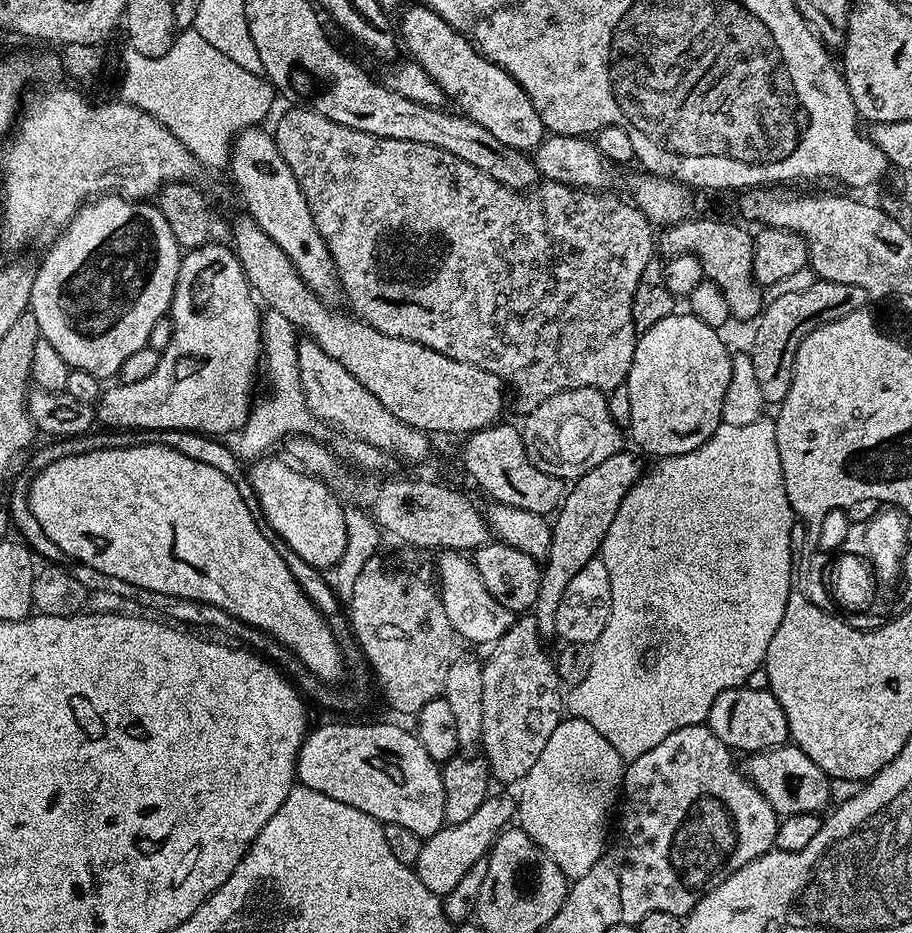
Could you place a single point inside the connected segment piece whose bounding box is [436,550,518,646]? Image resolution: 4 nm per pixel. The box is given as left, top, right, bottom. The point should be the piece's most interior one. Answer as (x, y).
(474, 613)

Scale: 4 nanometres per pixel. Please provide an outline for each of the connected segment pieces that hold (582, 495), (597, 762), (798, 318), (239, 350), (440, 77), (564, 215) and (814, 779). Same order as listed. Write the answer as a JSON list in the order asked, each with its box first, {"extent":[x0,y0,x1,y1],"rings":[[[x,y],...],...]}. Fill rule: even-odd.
[{"extent":[534,450,641,637],"rings":[[[621,450],[618,454],[606,458],[606,462],[594,466],[594,470],[579,476],[565,491],[564,499],[554,513],[554,519],[551,521],[550,550],[542,561],[540,589],[534,605],[536,630],[541,637],[556,636],[556,611],[566,594],[570,578],[574,578],[574,574],[578,574],[578,570],[582,570],[586,562],[599,557],[606,530],[610,528],[618,506],[638,479],[641,457],[635,451],[628,451]]]},{"extent":[519,718,625,881],"rings":[[[564,718],[554,730],[554,734],[546,738],[546,746],[542,746],[538,762],[530,766],[519,785],[519,827],[523,828],[526,835],[558,865],[569,881],[586,874],[586,870],[590,870],[590,866],[594,866],[594,862],[598,862],[598,858],[604,852],[604,831],[608,828],[608,815],[611,812],[613,815],[614,805],[622,792],[625,767],[625,761],[620,759],[618,750],[614,750],[614,746],[610,746],[610,742],[606,742],[606,738],[602,738],[602,734],[598,734],[598,730],[590,726],[590,722]]]},{"extent":[750,278,870,405],"rings":[[[819,278],[803,286],[789,287],[789,292],[767,301],[764,311],[755,321],[756,333],[752,336],[750,355],[754,371],[758,374],[758,386],[762,386],[762,398],[769,405],[779,405],[792,381],[792,367],[796,351],[805,336],[824,321],[836,320],[865,307],[870,297],[862,286],[850,286],[850,282],[830,282]]]},{"extent":[98,242,262,434],"rings":[[[209,242],[197,248],[189,248],[180,257],[180,269],[178,270],[178,282],[174,286],[172,295],[172,306],[170,309],[170,319],[172,321],[172,333],[169,344],[160,351],[158,366],[154,366],[154,371],[146,378],[141,378],[138,382],[129,384],[117,383],[117,388],[112,388],[103,393],[98,400],[98,420],[108,428],[153,428],[156,434],[169,430],[183,430],[186,432],[199,432],[201,434],[220,434],[216,432],[232,432],[243,428],[248,421],[248,413],[254,407],[252,400],[252,387],[256,384],[256,367],[262,364],[262,335],[261,335],[261,315],[262,308],[257,297],[252,291],[246,274],[240,265],[240,259],[236,257],[235,251],[227,243],[216,244]]]},{"extent":[398,3,546,151],"rings":[[[425,3],[414,4],[408,7],[402,14],[398,34],[401,43],[410,52],[410,57],[415,63],[422,66],[424,70],[445,92],[445,95],[454,100],[459,106],[459,111],[468,119],[478,122],[484,129],[489,130],[504,145],[520,151],[531,151],[541,143],[546,135],[544,122],[537,108],[530,102],[529,96],[504,68],[498,67],[492,60],[488,60],[480,53],[476,46],[464,36],[464,32],[456,29],[445,21],[436,11],[429,8]]]},{"extent":[274,106,654,402],"rings":[[[311,106],[290,109],[277,122],[274,135],[282,158],[286,158],[286,166],[296,168],[298,165],[298,186],[302,194],[306,194],[310,214],[336,264],[339,287],[342,292],[344,288],[348,295],[353,308],[351,311],[365,324],[391,336],[417,340],[430,350],[438,350],[438,354],[446,354],[446,358],[470,362],[482,370],[490,370],[498,374],[505,385],[510,386],[511,391],[513,388],[522,399],[532,400],[531,402],[539,402],[556,392],[571,388],[596,388],[607,394],[627,381],[638,339],[632,321],[632,303],[638,290],[638,278],[642,278],[642,270],[646,270],[648,263],[654,259],[654,225],[635,204],[619,195],[611,196],[605,190],[571,188],[568,184],[540,182],[527,190],[508,188],[490,174],[484,174],[482,170],[470,166],[470,162],[464,162],[462,158],[438,146],[371,136],[362,130],[342,126],[315,112]],[[379,208],[396,208],[392,212],[396,221],[380,220]],[[420,232],[432,232],[432,240],[424,240]]]},{"extent":[742,742,830,818],"rings":[[[789,742],[780,744],[776,748],[764,748],[760,752],[751,753],[745,760],[748,761],[742,764],[744,775],[762,794],[762,798],[766,798],[766,802],[770,802],[777,817],[783,818],[811,812],[820,814],[829,807],[828,784],[830,785],[830,778],[817,764],[810,762],[810,758],[806,758],[806,754],[795,744]]]}]

